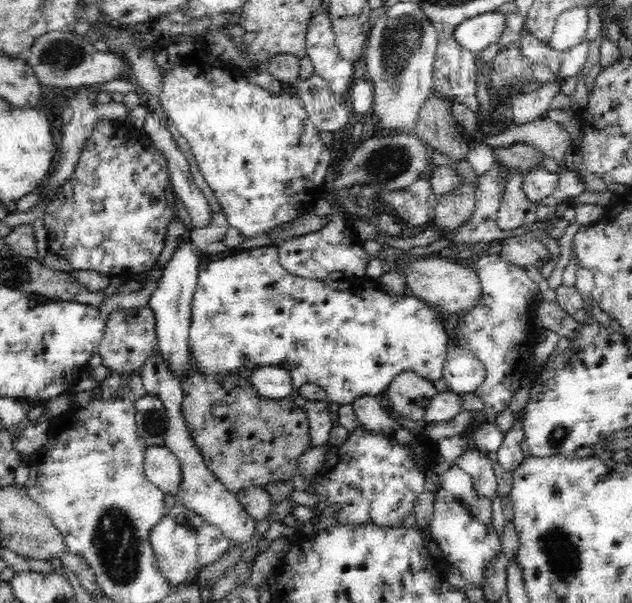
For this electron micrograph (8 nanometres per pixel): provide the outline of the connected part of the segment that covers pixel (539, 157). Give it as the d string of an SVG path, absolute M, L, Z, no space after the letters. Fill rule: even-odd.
M514 143L507 147L495 149L497 164L501 164L508 169L523 171L524 175L541 166L545 154L532 145Z

